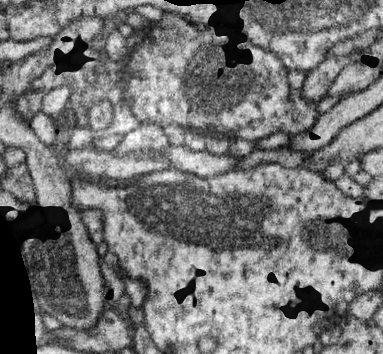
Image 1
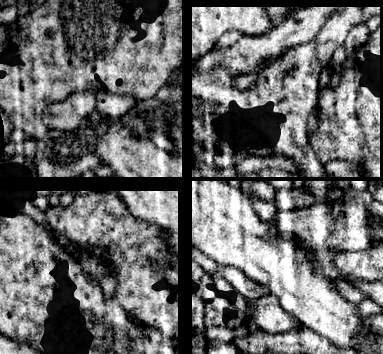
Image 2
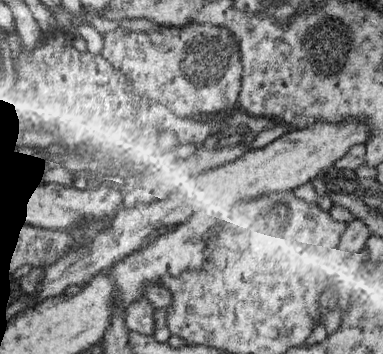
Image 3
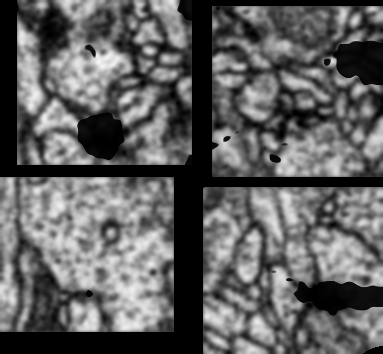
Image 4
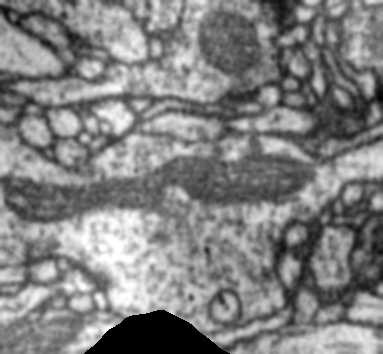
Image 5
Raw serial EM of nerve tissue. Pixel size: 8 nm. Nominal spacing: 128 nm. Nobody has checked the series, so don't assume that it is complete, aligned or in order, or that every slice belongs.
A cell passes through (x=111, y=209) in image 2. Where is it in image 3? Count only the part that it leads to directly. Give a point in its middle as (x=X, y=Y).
(x=259, y=293)

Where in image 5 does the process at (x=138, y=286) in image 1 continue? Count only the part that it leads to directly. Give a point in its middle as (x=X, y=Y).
(x=294, y=237)

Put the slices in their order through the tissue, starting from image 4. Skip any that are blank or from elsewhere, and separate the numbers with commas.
4, 5, 1, 3, 2

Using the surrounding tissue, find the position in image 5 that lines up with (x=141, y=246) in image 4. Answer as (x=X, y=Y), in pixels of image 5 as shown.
(x=136, y=210)

